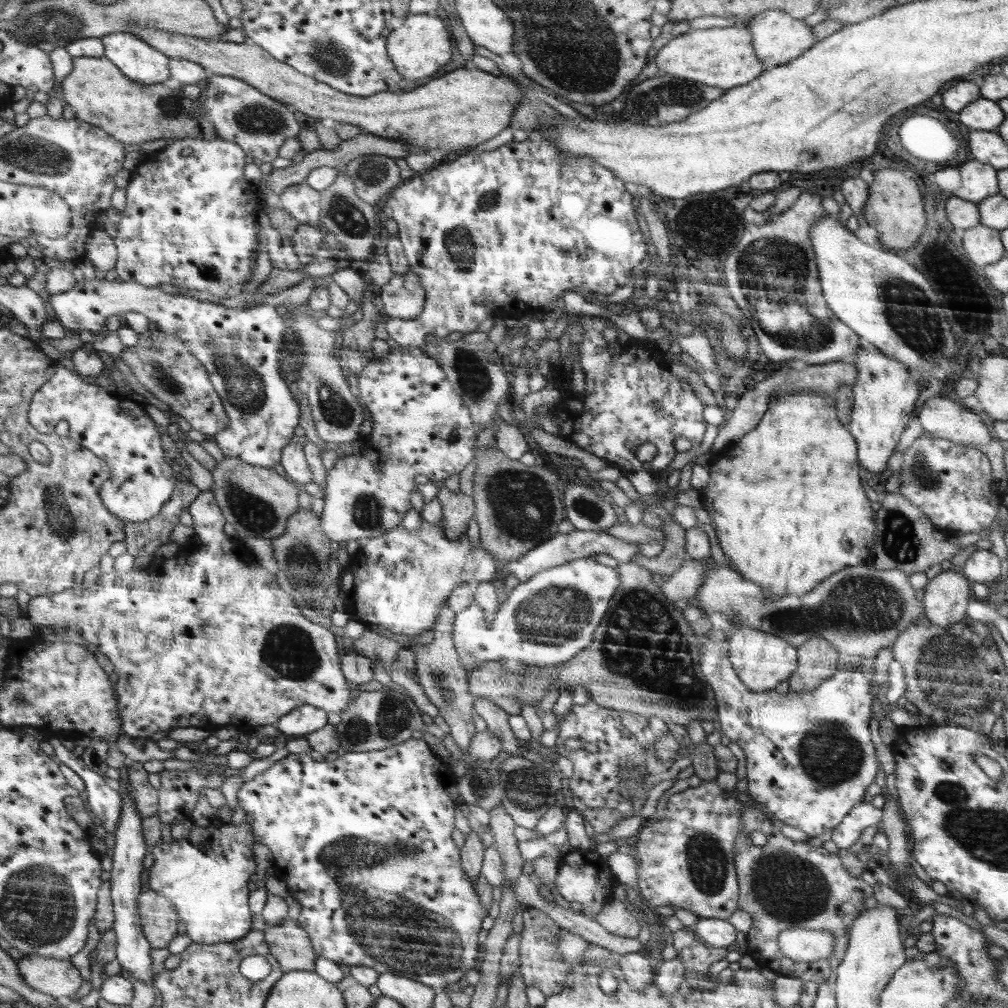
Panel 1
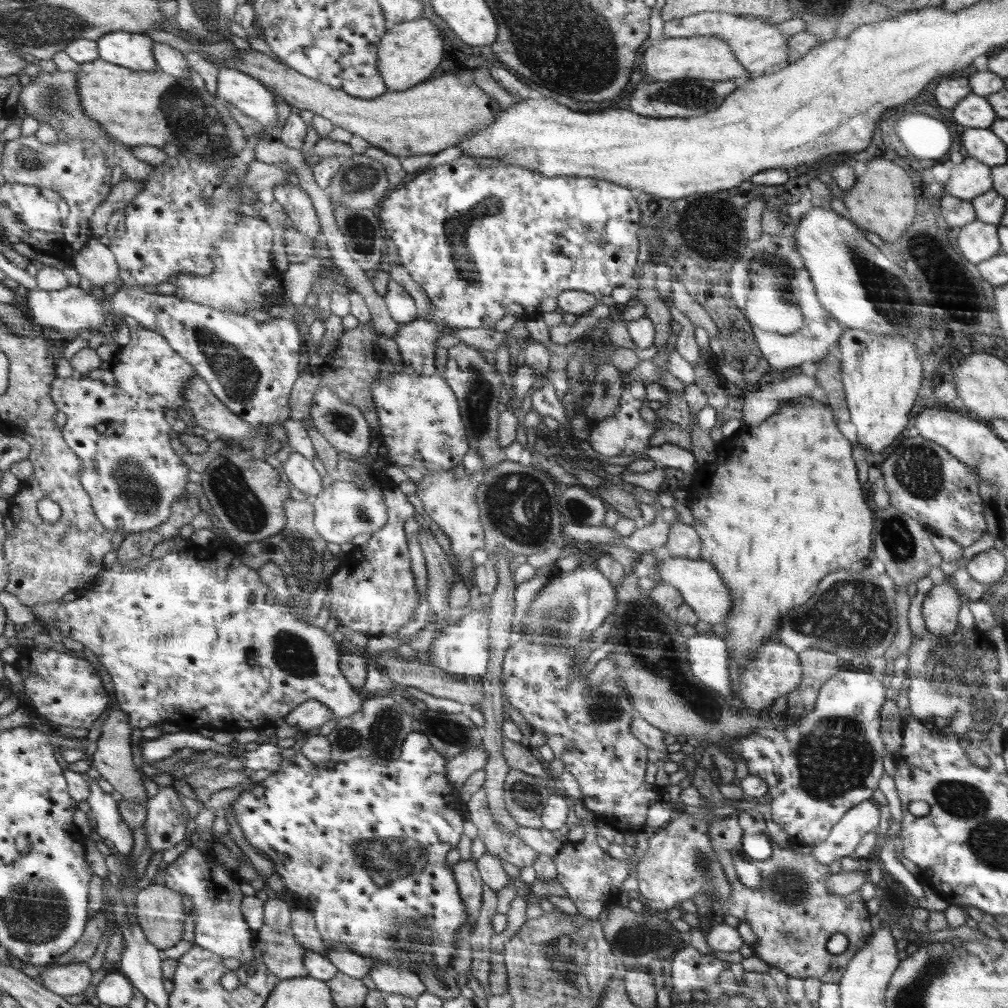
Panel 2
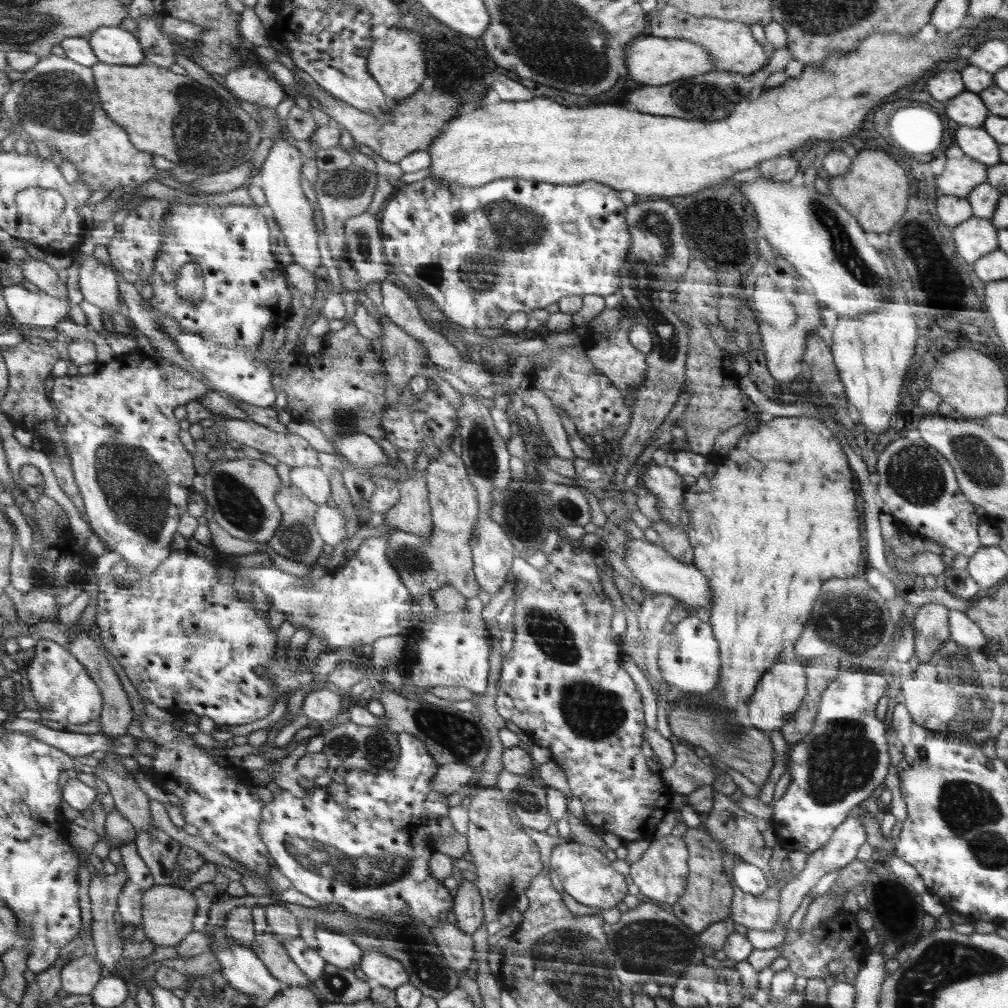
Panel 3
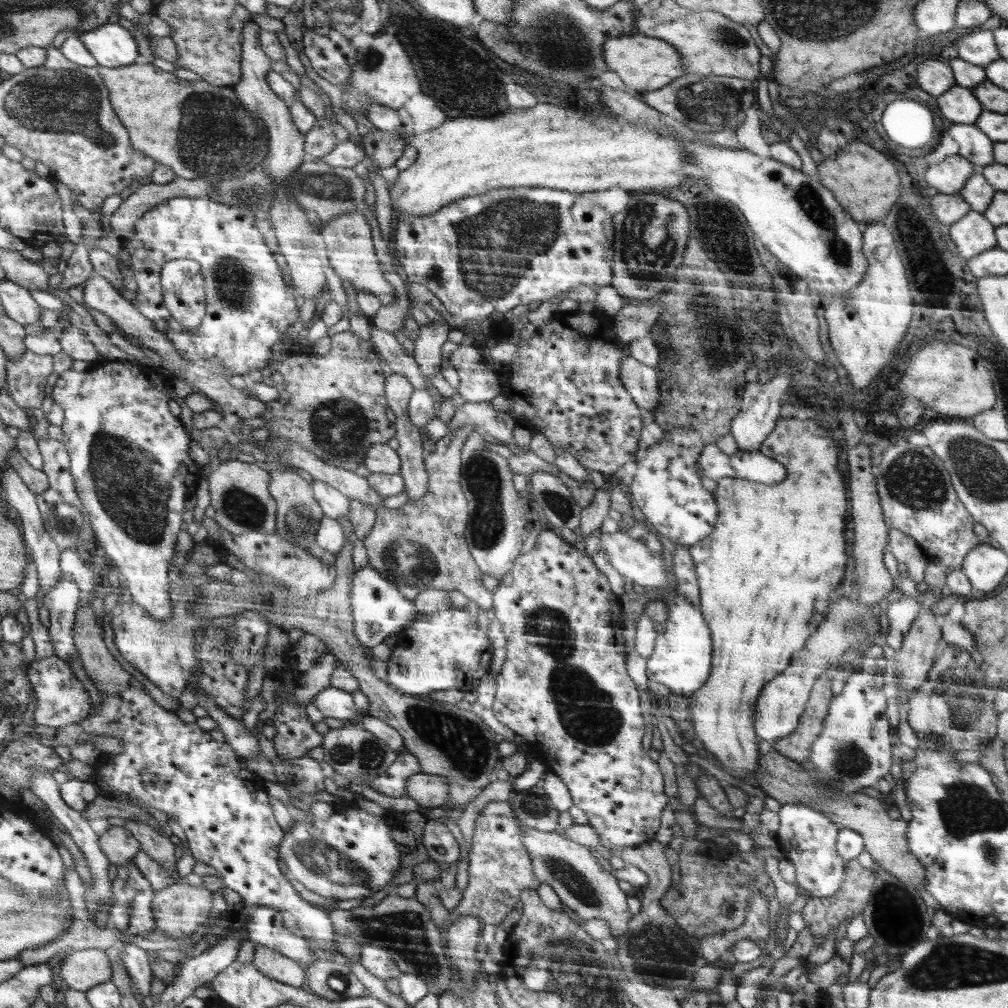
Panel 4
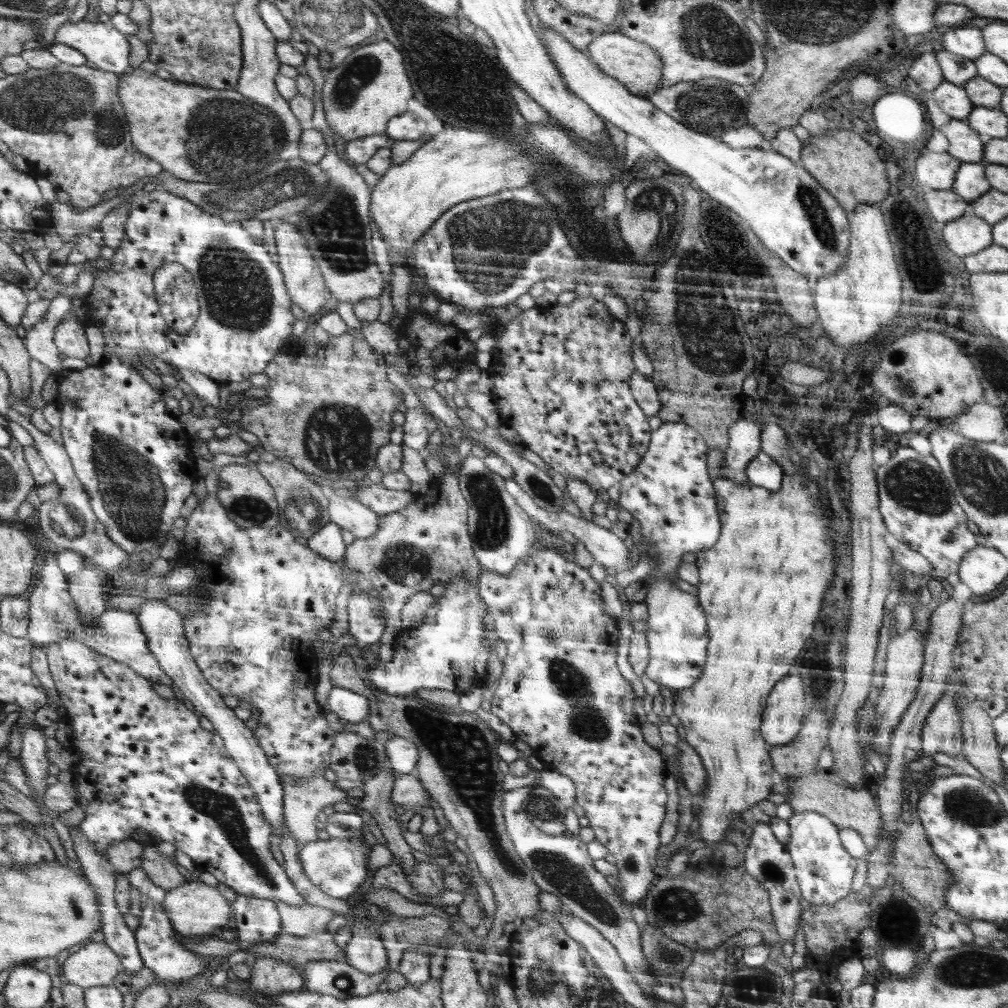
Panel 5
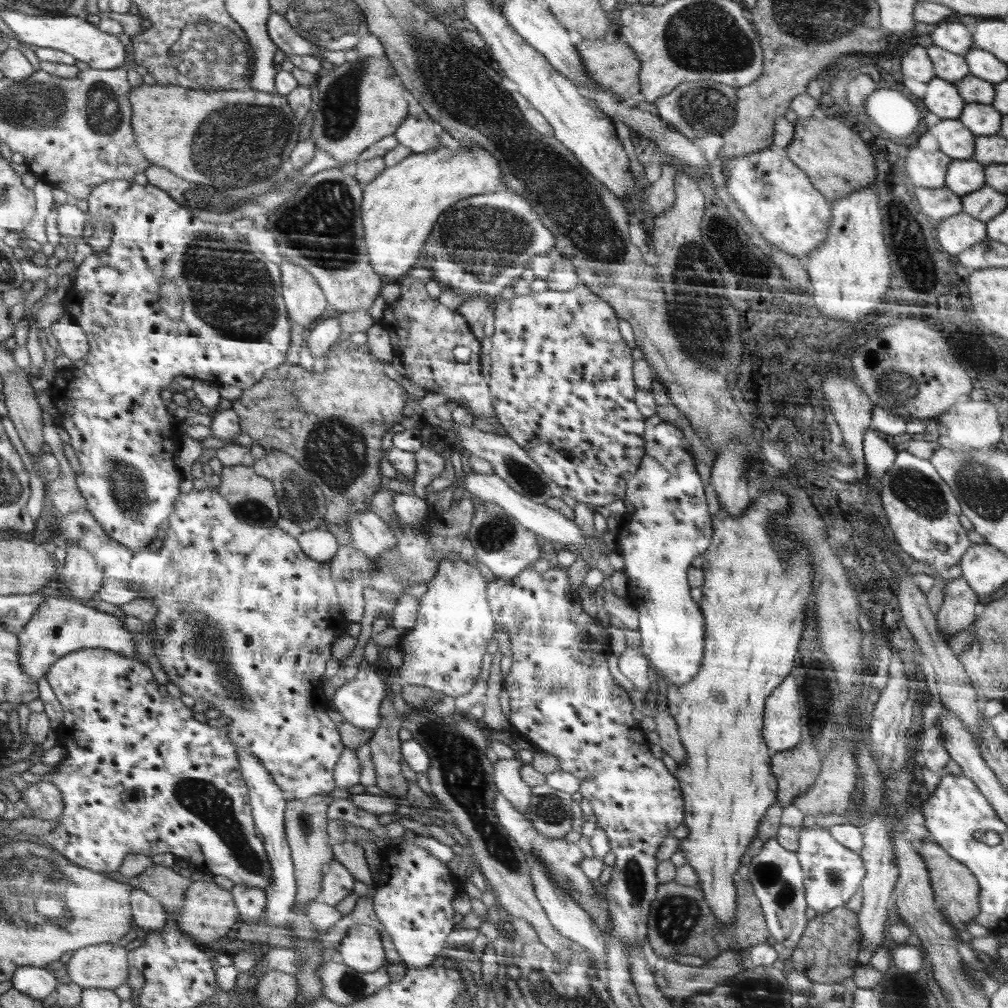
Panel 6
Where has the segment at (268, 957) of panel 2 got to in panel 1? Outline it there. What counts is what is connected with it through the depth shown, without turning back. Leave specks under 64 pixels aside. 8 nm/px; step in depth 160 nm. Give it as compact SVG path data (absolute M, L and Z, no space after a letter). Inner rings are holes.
M287 919L279 926L267 927L264 932L270 953L278 960L285 973L314 971L317 961L316 950L306 929Z

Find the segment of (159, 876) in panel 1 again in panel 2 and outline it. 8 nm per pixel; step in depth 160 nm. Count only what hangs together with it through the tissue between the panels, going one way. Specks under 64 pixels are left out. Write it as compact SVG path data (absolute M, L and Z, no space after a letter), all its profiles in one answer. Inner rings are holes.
M190 845L180 856L169 865L165 875L165 885L181 892L192 900L191 914L194 915L196 926L194 926L194 944L214 952L222 960L226 958L235 958L240 962L240 968L248 976L256 975L254 969L254 952L252 952L252 934L246 926L246 920L241 911L242 892L236 880L232 880L232 874L226 868L216 862L214 856L202 855L200 850L194 845Z

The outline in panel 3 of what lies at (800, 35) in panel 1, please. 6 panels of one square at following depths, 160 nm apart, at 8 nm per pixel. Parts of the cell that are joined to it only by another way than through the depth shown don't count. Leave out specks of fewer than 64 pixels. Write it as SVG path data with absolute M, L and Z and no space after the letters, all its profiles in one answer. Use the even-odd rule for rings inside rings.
M668 4L655 14L650 12L650 16L654 17L650 19L649 35L664 39L688 40L692 44L700 44L706 52L711 54L714 70L753 75L769 62L762 44L756 42L751 34L750 26L742 21L719 19L718 17L694 17L674 9Z

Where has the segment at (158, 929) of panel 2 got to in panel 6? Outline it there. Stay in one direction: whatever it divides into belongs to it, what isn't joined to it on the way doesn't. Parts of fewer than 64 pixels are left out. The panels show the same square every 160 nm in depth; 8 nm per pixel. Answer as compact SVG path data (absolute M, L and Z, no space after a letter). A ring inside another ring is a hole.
M202 879L194 881L186 892L184 904L181 910L178 923L180 929L194 939L197 944L214 943L220 936L230 932L230 928L238 920L238 911L236 902L232 902L232 897L228 890L222 890L220 886L210 880Z

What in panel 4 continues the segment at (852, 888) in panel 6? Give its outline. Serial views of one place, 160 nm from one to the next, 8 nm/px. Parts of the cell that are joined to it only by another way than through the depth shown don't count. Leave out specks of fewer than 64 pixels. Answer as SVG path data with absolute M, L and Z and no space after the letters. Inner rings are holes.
M806 803L783 804L777 813L779 814L779 827L776 832L777 844L783 856L795 866L795 884L799 884L806 890L809 898L832 896L840 891L842 884L844 884L847 863L836 850L837 834L840 830L837 821L834 821L831 817L826 816L825 813L818 811L814 806L807 805Z

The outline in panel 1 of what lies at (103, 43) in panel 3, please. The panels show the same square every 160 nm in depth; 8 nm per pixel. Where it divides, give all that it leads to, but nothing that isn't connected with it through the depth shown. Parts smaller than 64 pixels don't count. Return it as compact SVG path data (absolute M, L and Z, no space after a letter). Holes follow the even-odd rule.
M130 32L115 33L103 38L105 57L113 60L122 72L142 84L160 84L172 81L172 58L148 41Z

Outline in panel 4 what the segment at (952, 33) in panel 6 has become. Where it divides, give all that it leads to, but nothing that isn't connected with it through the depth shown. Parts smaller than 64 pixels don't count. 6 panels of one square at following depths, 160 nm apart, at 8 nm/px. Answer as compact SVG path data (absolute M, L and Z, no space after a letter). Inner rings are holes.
M982 28L980 32L965 34L956 43L959 57L978 66L986 67L1001 58L996 38L990 30Z

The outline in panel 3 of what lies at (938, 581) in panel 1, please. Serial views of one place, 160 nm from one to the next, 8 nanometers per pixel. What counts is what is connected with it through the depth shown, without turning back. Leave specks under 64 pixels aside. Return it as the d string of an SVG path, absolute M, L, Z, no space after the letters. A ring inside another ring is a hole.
M924 604L916 608L911 622L915 639L915 654L919 662L927 661L944 642L950 639L949 608L940 604Z

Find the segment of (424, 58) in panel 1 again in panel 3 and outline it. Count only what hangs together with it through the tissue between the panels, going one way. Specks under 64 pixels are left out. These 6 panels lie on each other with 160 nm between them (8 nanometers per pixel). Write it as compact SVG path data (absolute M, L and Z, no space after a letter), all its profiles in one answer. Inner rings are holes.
M398 26L391 27L388 34L380 40L374 40L372 54L368 58L368 69L370 76L373 76L386 96L390 96L396 101L409 98L413 95L422 80L426 78L426 62L424 62L424 52L420 44L414 40L412 31Z

